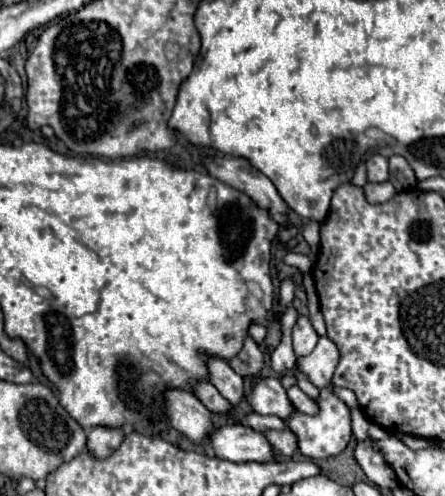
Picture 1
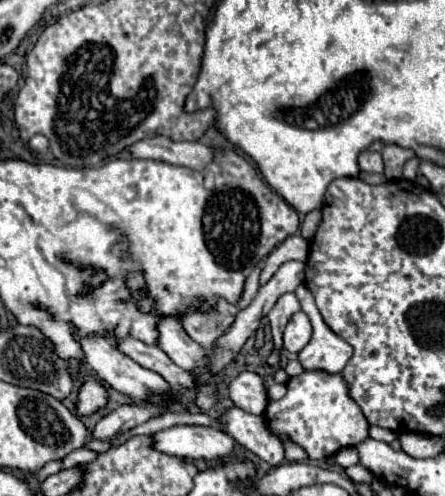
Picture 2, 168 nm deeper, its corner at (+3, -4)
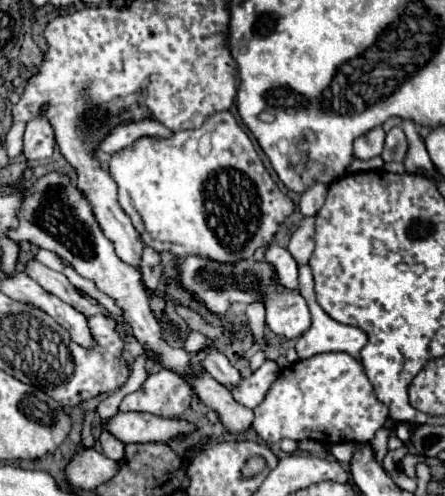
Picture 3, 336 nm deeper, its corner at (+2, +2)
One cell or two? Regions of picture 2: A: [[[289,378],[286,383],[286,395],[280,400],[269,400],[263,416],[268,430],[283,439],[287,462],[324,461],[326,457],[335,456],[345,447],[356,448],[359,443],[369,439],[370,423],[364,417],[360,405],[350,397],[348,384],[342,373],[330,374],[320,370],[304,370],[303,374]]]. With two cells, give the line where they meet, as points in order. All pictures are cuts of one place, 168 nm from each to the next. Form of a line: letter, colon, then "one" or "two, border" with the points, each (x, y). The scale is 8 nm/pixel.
A: two, border (283, 440), (288, 439), (299, 444), (305, 450), (309, 460)

